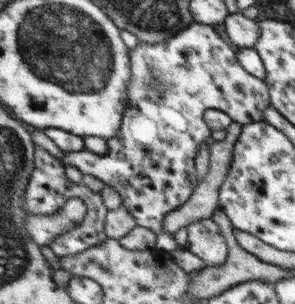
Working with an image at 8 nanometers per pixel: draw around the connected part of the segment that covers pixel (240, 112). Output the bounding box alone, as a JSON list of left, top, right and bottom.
[61,23,271,254]

